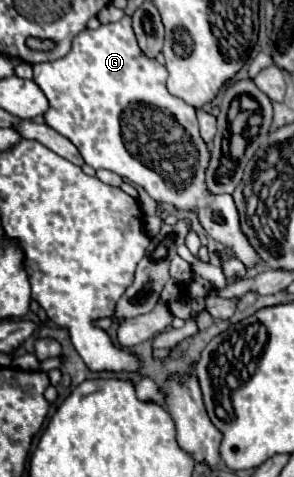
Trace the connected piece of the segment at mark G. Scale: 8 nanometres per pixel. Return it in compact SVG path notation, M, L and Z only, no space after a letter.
M121 18L115 24L99 26L97 30L83 30L73 38L71 52L55 62L35 64L35 82L45 92L49 100L49 110L45 114L45 124L69 138L81 152L83 160L91 168L105 168L111 170L133 184L145 188L145 192L161 202L173 204L181 210L195 212L199 216L201 226L205 232L227 246L247 268L263 264L255 248L247 242L239 226L239 214L231 194L207 194L205 184L205 170L209 166L209 150L197 130L197 116L195 108L169 94L165 80L167 68L153 58L147 58L137 44L137 38L131 28L131 18Z

